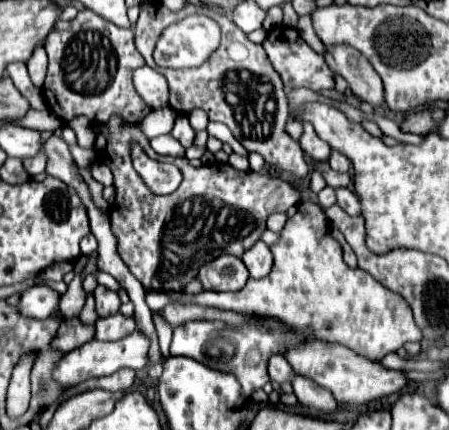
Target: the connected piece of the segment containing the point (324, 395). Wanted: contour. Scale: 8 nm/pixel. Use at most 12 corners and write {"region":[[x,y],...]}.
{"region":[[295,376],[293,390],[307,408],[331,414],[337,400],[309,378]]}

